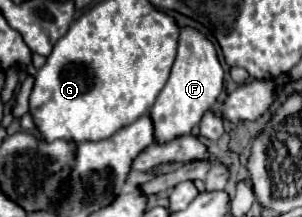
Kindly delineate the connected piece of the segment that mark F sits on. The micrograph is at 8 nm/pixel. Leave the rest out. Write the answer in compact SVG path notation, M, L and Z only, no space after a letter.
M184 26L180 32L178 54L176 54L176 62L172 66L170 78L150 110L150 118L154 120L156 140L168 142L176 136L190 134L192 128L204 116L204 112L214 106L222 90L224 90L224 70L220 66L214 44L196 28Z

